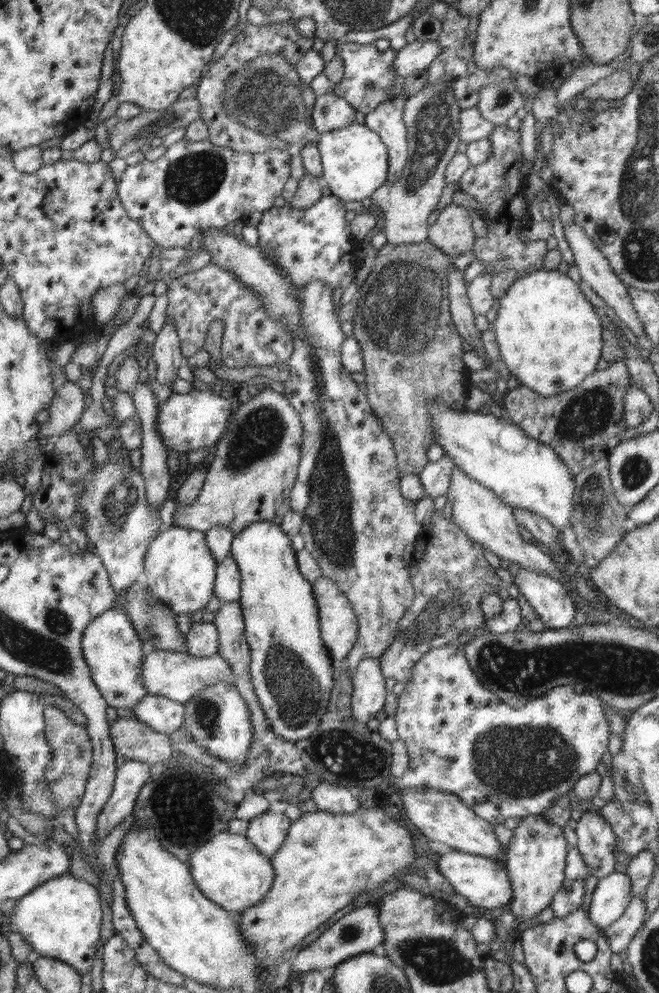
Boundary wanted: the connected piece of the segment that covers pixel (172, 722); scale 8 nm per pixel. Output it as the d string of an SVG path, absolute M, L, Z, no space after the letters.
M148 694L132 708L135 718L162 734L172 734L184 722L184 705L166 697Z

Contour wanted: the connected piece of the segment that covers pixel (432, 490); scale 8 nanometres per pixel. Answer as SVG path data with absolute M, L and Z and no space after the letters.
M449 456L436 462L429 462L419 474L426 497L436 498L446 494L451 483L451 474L457 466Z

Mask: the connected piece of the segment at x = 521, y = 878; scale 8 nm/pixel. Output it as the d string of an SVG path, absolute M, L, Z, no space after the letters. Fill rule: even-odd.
M540 814L528 815L521 819L513 830L512 840L504 856L512 885L510 912L519 920L532 920L542 910L548 908L553 896L565 881L565 866L568 844L564 838L563 828L546 821Z

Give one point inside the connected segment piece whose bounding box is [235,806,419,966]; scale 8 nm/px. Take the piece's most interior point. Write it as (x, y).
(326, 860)

